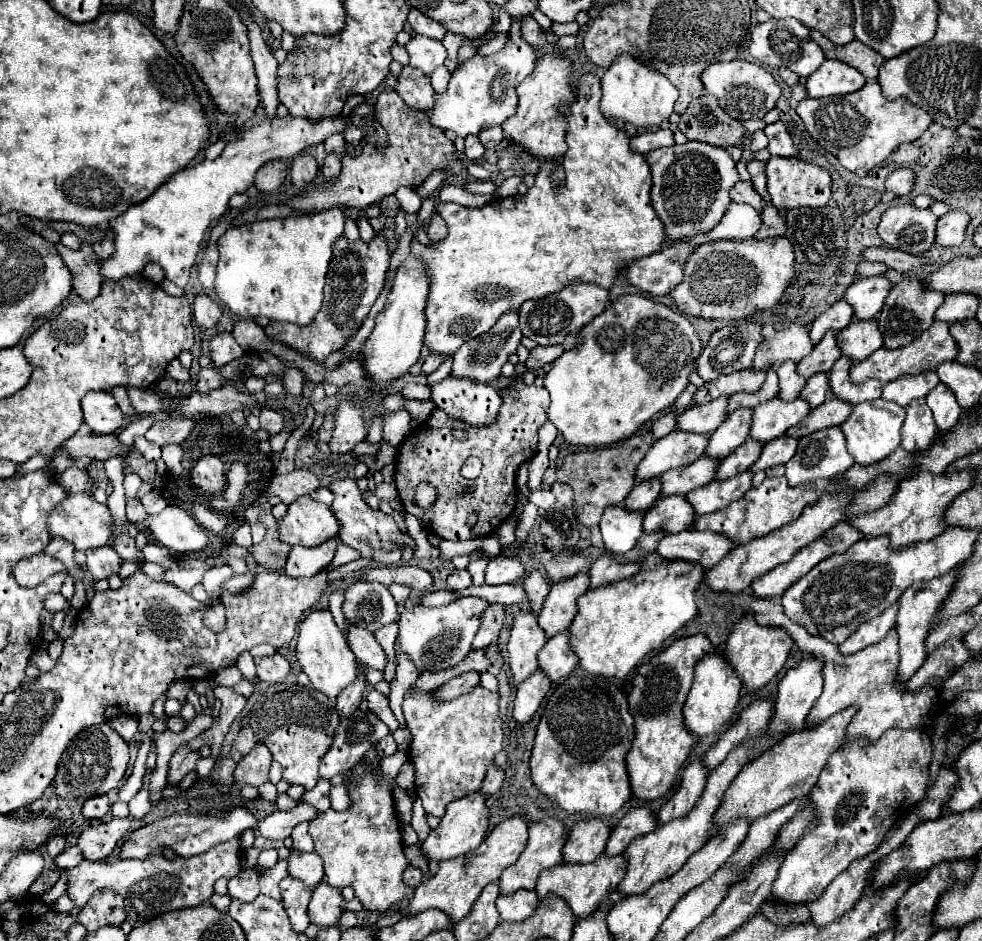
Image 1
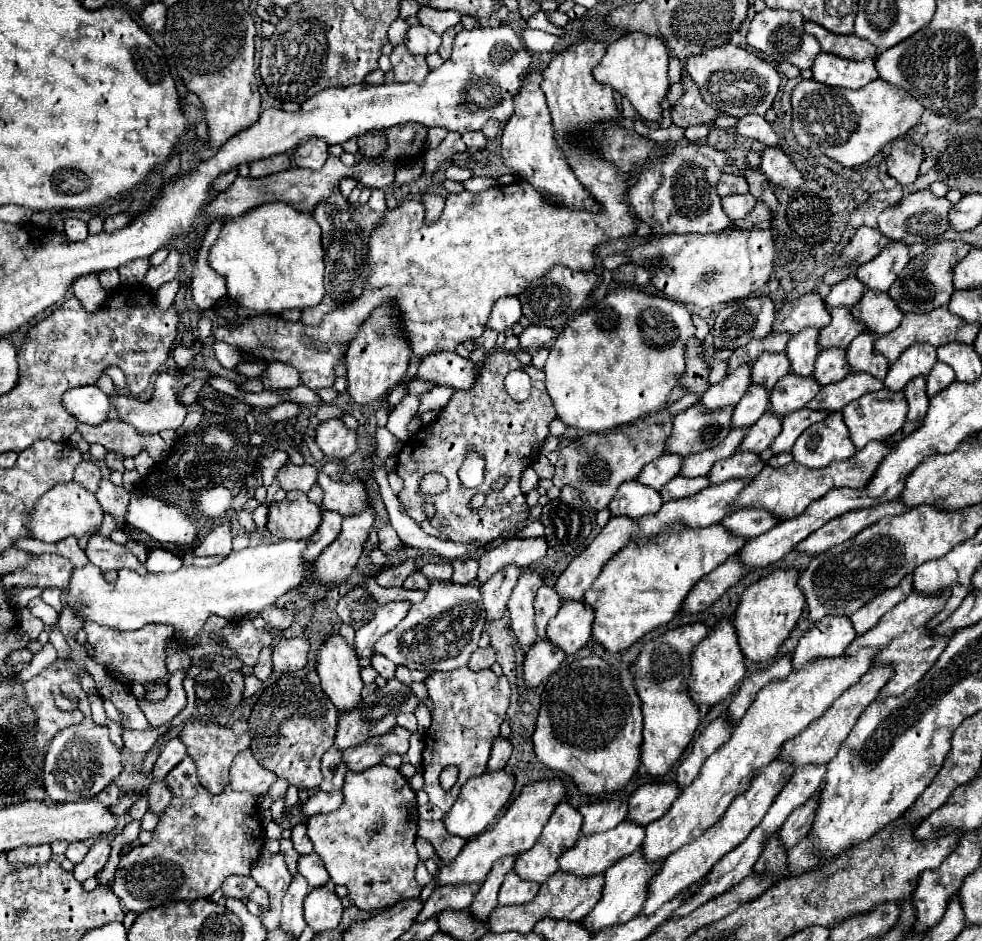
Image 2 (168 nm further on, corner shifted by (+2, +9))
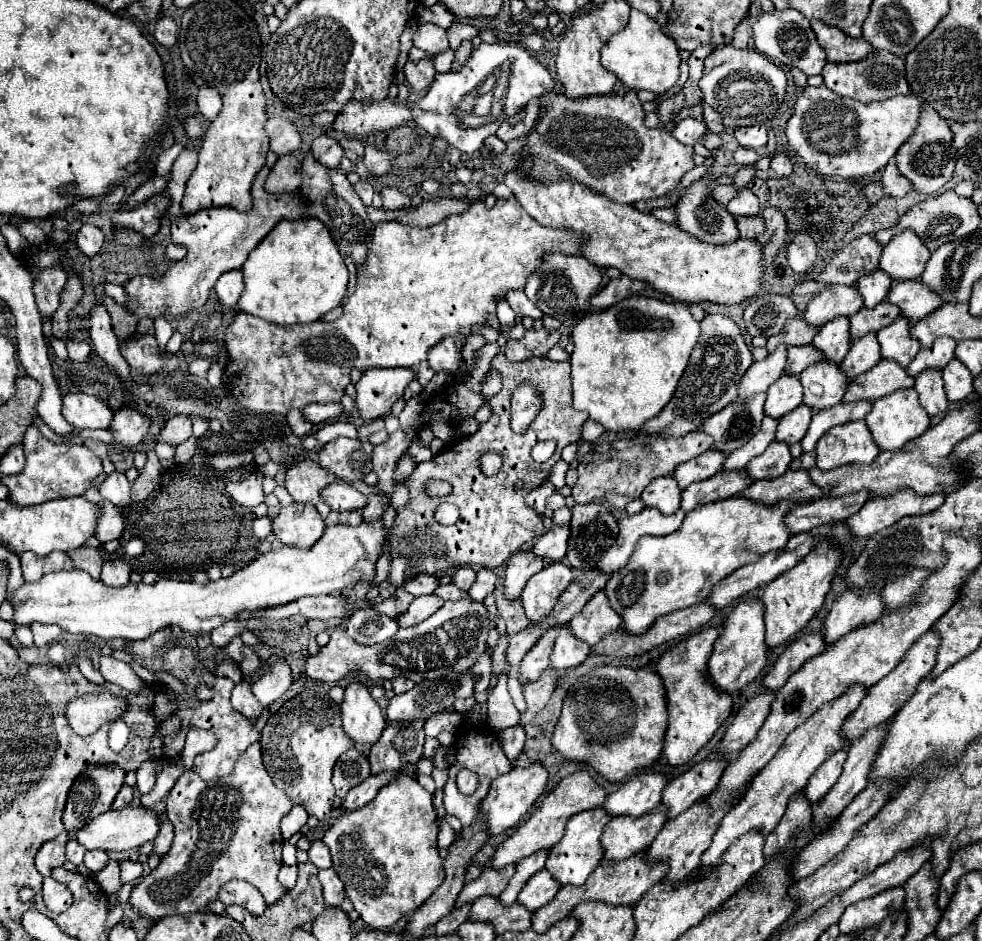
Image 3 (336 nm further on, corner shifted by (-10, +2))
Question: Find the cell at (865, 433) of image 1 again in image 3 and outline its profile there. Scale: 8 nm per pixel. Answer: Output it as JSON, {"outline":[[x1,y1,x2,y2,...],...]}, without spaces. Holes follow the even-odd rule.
{"outline":[[913,388,897,390,897,392,891,392,891,394,875,400,873,410,867,414,865,422,867,422,867,426,875,438,875,444,881,450,899,450,903,444,919,438,931,426,931,418,921,408,921,404,917,400,917,392]]}

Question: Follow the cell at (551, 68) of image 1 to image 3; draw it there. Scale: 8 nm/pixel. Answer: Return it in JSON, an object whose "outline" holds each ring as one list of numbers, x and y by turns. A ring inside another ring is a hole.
{"outline":[[521,168,505,174,505,184,513,190,517,202,543,226,579,232,583,238,581,256,601,268,617,268,625,276,643,280,655,290,673,296,679,302,715,302,737,304,759,296,763,280,763,248,755,240,735,240,727,246,713,246,691,238,675,224,643,214,633,206,615,204,599,192,569,180,539,184,523,176]]}

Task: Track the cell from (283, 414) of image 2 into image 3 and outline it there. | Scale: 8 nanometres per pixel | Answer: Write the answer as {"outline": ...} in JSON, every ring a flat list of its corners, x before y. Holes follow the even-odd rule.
{"outline":[[331,402,331,404,315,404,315,406,307,406,307,410,303,410,305,418,311,420,313,424,323,424,327,420,339,418,343,414,343,406,341,402]]}

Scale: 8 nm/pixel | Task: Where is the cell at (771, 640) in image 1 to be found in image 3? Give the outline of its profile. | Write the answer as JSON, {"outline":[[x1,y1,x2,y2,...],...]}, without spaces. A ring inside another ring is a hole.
{"outline":[[821,540,805,558,799,560,799,564,795,564,795,568,783,572,779,578,771,580,765,586,761,602,765,604,765,642,769,646,779,646,785,640,793,638,801,628,805,628,813,614,823,606,841,560,841,548,833,546,833,540]]}

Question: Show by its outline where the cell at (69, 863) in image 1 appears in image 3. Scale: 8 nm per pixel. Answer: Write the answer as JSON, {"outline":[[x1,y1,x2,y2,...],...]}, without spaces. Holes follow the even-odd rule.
{"outline":[[89,850,87,854,85,854,85,866,91,870,91,872,99,872,99,870,103,870,105,866,107,866,107,862,109,862,109,856,107,856,107,852,105,850]]}

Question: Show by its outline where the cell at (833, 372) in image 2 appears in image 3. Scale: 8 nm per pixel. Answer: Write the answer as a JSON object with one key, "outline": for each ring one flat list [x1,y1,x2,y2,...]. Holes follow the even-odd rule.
{"outline":[[867,334,851,342,851,350,841,362,841,368,853,380,855,376,871,370,879,360,881,360,881,350,877,342,877,334]]}

